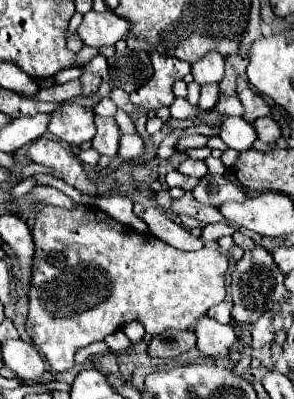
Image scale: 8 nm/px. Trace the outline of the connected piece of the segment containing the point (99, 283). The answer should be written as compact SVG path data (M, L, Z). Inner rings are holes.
M78 204L74 210L46 206L36 216L32 238L36 250L30 264L32 288L28 292L30 310L26 332L56 372L64 372L74 366L74 354L78 348L104 340L108 334L122 330L128 322L140 322L150 336L158 336L172 328L192 330L196 320L226 296L224 276L228 258L222 252L206 246L194 252L178 250L150 232L134 232L88 204Z

